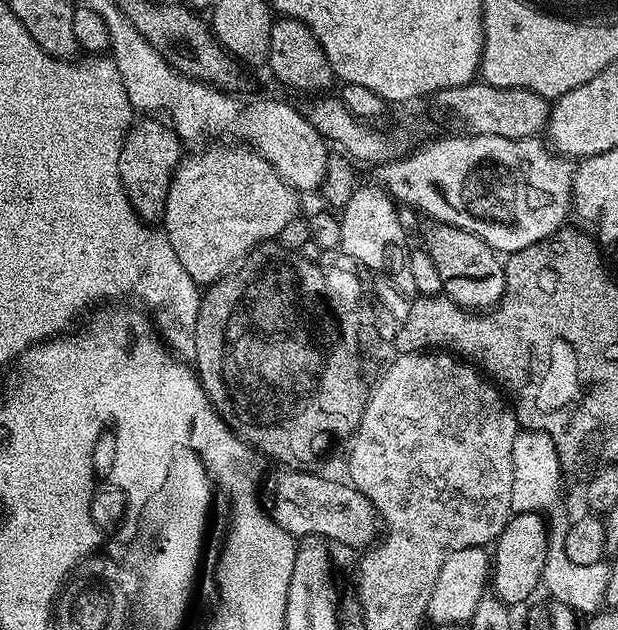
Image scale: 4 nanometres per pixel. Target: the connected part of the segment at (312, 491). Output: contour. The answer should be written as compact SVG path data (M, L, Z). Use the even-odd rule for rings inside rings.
M285 468L277 475L272 485L270 512L278 527L297 539L323 537L337 545L352 545L359 551L375 546L382 533L382 522L374 503L350 483L312 472L316 471Z

